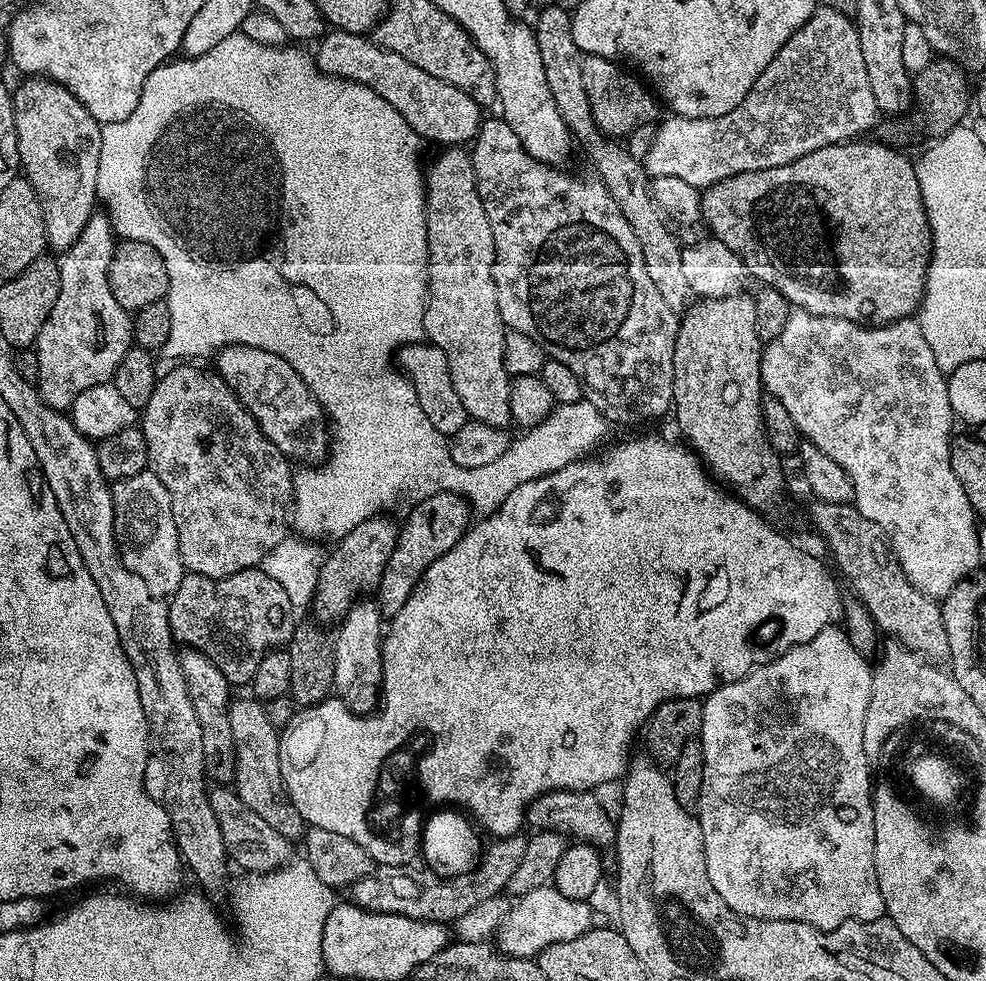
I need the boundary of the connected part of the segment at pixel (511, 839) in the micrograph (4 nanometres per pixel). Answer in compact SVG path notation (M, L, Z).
M523 835L505 836L496 838L487 845L486 851L480 863L472 872L462 874L460 877L452 879L444 879L438 874L421 870L415 872L415 867L405 866L402 864L382 864L373 867L370 874L366 874L366 878L358 878L358 882L350 885L351 903L365 908L368 912L381 912L382 914L398 914L406 918L414 918L415 920L430 920L433 922L455 922L462 914L467 914L474 906L478 906L478 902L486 902L486 898L494 898L501 895L507 889L508 882L514 870L518 870L518 862L522 862L522 854L526 854L527 839Z

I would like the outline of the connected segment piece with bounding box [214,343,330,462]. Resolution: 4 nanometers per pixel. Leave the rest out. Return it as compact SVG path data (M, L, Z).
M225 344L215 353L215 371L232 388L232 393L258 422L264 436L282 450L282 454L304 462L320 462L327 457L330 432L319 402L286 358L270 350L258 350L245 344Z

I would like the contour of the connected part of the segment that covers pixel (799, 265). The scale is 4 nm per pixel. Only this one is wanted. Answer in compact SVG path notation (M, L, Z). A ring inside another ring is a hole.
M856 138L851 142L822 146L794 162L786 162L786 166L743 172L717 184L711 184L703 189L700 197L700 214L703 223L705 225L708 223L708 228L712 231L709 233L726 246L730 246L730 250L734 250L734 254L744 261L745 269L751 275L753 272L761 280L759 282L761 285L781 292L793 309L809 312L815 316L846 318L879 326L909 319L924 303L928 263L932 257L932 231L922 202L922 190L918 186L915 163L911 159L908 161L900 153L903 151L899 147L868 139L872 138Z

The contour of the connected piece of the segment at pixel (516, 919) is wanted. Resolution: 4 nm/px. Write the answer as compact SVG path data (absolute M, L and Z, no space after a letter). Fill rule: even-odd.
M554 886L530 890L513 903L495 934L495 943L505 956L539 957L546 946L554 942L570 942L570 938L578 938L593 927L592 906L587 900L566 898L566 894Z

